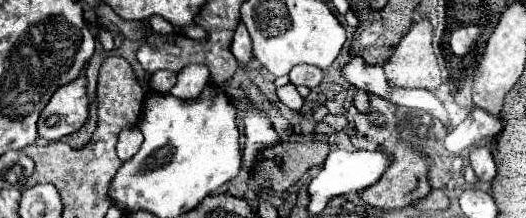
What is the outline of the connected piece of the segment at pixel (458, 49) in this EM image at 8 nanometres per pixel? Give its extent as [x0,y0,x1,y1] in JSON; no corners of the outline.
[450,25,481,57]

